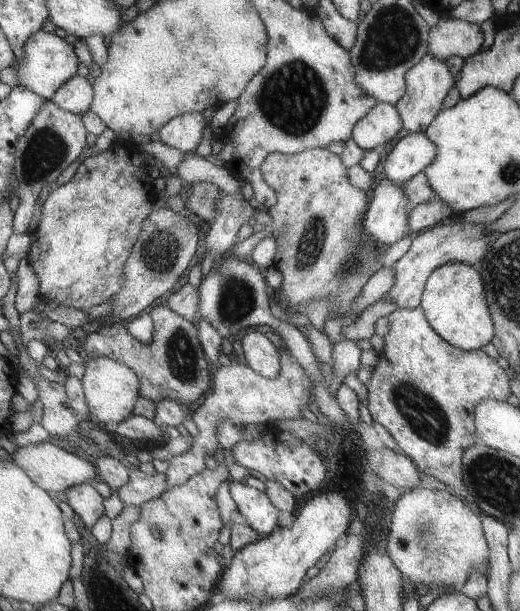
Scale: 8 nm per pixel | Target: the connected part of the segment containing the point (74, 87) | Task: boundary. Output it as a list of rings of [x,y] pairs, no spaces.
[[[75,76],[61,90],[57,90],[57,94],[53,96],[53,102],[61,110],[67,110],[67,112],[73,112],[77,116],[83,116],[83,114],[89,112],[89,108],[93,108],[95,94],[97,92],[93,90],[93,80]]]

